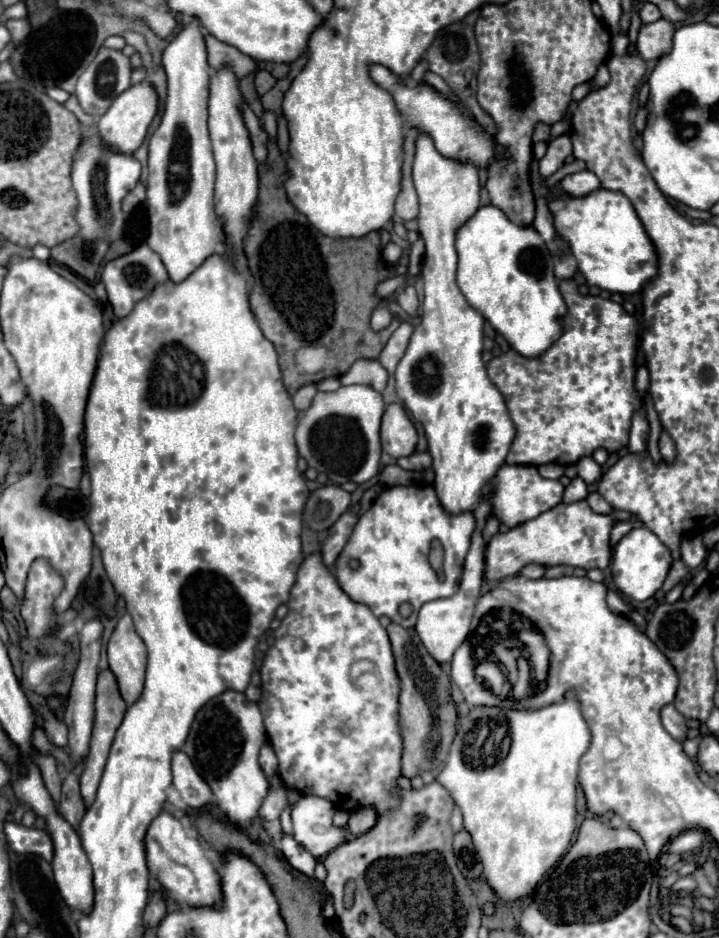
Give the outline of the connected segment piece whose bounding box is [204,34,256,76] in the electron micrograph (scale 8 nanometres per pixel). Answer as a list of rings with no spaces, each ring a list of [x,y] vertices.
[[[204,34],[204,38],[206,38],[206,48],[208,48],[208,64],[214,70],[230,68],[236,74],[242,72],[242,76],[248,76],[248,74],[256,72],[256,62],[250,56],[242,54],[240,50],[236,50],[230,44],[224,44],[224,42],[216,40],[210,34]]]

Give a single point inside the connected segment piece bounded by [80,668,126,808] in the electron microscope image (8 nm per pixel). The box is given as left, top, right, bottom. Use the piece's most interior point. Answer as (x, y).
(110, 706)

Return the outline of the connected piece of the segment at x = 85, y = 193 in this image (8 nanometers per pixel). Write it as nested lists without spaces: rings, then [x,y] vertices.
[[[88,132],[88,136],[84,138],[74,156],[74,166],[72,166],[72,182],[78,196],[78,208],[74,216],[80,228],[78,236],[82,240],[112,242],[120,236],[124,226],[124,212],[120,208],[122,198],[138,184],[140,170],[142,166],[134,156],[110,152],[94,132]]]

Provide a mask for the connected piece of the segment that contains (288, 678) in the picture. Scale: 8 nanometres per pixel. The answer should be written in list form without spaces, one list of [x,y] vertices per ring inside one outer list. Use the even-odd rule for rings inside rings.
[[[312,554],[308,556],[296,576],[296,582],[290,590],[290,598],[288,598],[288,614],[282,620],[280,628],[274,632],[274,646],[266,652],[266,658],[262,662],[260,668],[260,676],[262,676],[262,698],[258,700],[260,712],[264,716],[264,726],[270,738],[270,744],[278,756],[278,774],[284,780],[284,784],[288,788],[294,788],[302,794],[314,794],[320,798],[330,800],[332,804],[336,804],[336,808],[342,810],[356,810],[358,806],[374,806],[376,812],[384,812],[388,808],[396,806],[396,800],[390,796],[390,790],[398,786],[398,776],[400,776],[400,752],[402,752],[402,740],[400,740],[400,728],[398,728],[398,694],[400,694],[400,684],[396,680],[396,668],[394,668],[394,656],[392,656],[392,648],[390,648],[390,640],[386,630],[380,626],[378,618],[372,616],[370,608],[364,604],[356,604],[354,600],[350,600],[344,590],[336,584],[336,578],[330,574],[330,570],[322,564],[320,554]],[[358,660],[370,660],[374,664],[372,672],[366,672],[362,676],[358,676],[356,680],[350,678],[350,666]]]

